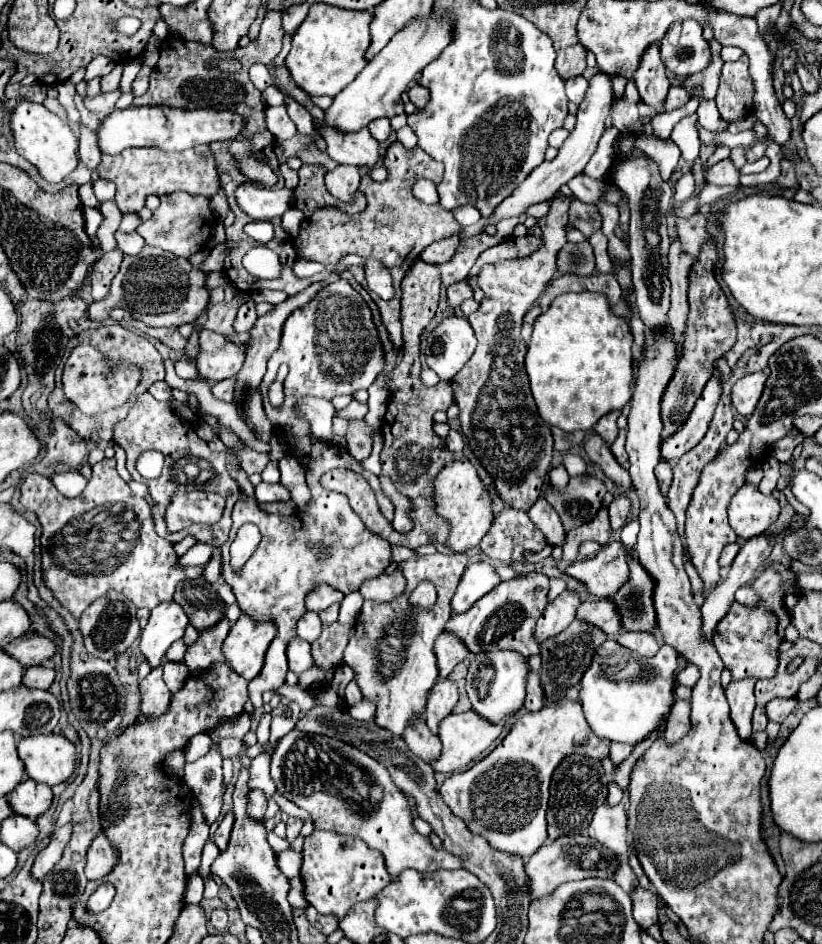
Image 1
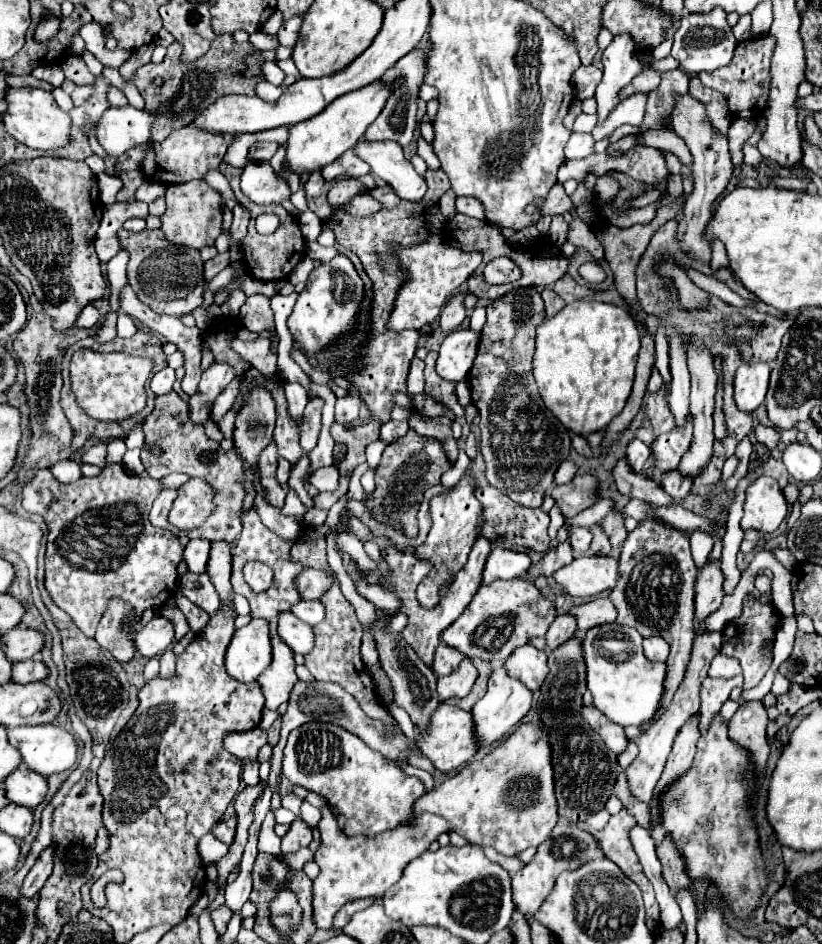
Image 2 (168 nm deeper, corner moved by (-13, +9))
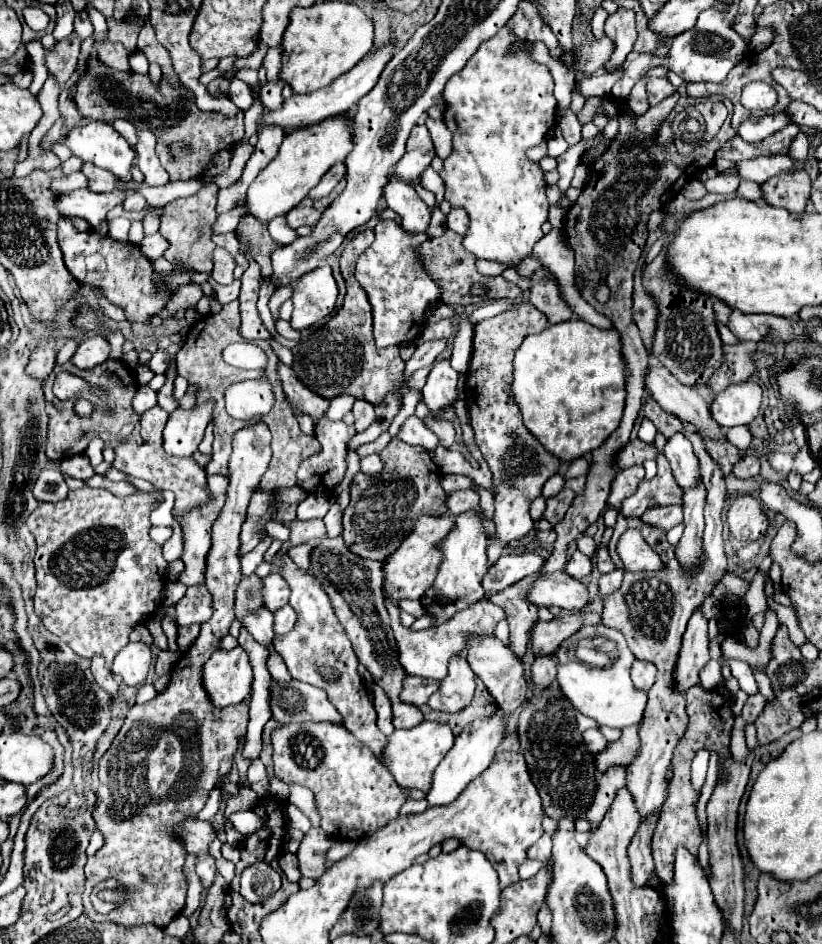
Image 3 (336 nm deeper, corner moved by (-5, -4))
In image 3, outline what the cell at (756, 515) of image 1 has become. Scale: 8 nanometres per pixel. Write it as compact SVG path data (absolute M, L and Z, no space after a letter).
M740 495L728 509L730 533L738 539L760 539L768 529L768 517L762 509L762 503L752 495Z

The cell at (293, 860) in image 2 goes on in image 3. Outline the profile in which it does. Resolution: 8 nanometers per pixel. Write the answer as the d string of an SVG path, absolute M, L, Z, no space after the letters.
M310 829L298 849L298 857L300 857L300 873L304 877L310 879L318 879L324 869L326 869L326 861L324 861L324 851L332 845L332 835L324 833L322 829Z

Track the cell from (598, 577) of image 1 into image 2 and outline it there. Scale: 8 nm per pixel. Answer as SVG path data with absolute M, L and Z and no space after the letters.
M578 556L554 572L554 580L570 596L598 596L618 580L618 560L610 556Z

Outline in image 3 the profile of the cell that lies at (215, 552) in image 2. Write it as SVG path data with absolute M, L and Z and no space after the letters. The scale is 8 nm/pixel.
M212 475L207 478L208 488L212 493L212 501L190 511L182 517L180 525L184 531L184 555L182 561L186 569L180 575L180 583L184 585L198 585L204 583L202 575L206 573L206 555L210 551L210 531L212 523L216 521L222 505L228 481L222 475Z

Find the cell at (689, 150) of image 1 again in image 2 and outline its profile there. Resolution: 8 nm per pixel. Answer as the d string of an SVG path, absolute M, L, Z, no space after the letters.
M719 240L712 241L710 248L712 250L712 258L710 265L714 273L720 268L727 268L728 259L724 245Z

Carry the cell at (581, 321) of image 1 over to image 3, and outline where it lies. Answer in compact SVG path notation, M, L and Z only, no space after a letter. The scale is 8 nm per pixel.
M582 319L550 325L538 335L528 335L514 357L514 397L522 411L524 425L560 461L572 461L600 447L618 427L624 411L624 369L622 343L616 329L600 329Z

